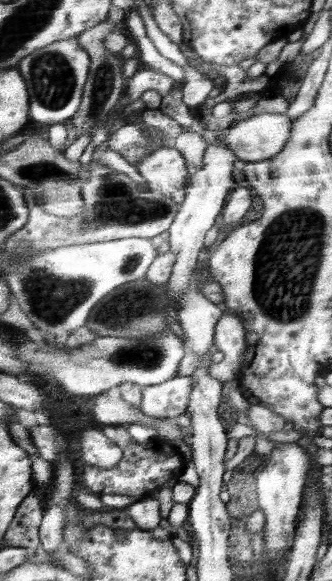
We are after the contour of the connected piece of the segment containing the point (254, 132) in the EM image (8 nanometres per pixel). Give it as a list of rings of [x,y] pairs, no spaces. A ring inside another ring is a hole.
[[[260,113],[245,119],[223,131],[202,131],[200,134],[209,142],[223,142],[229,146],[237,159],[249,162],[270,160],[285,147],[292,131],[293,120],[286,113]]]

